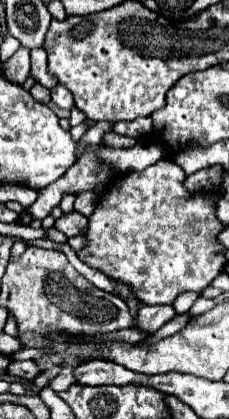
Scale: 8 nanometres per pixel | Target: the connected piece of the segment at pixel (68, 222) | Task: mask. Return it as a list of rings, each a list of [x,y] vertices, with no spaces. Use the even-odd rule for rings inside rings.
[[[70,212],[70,214],[62,216],[60,220],[56,220],[56,228],[60,232],[64,232],[66,236],[84,234],[86,232],[86,216],[82,216],[78,212]]]

